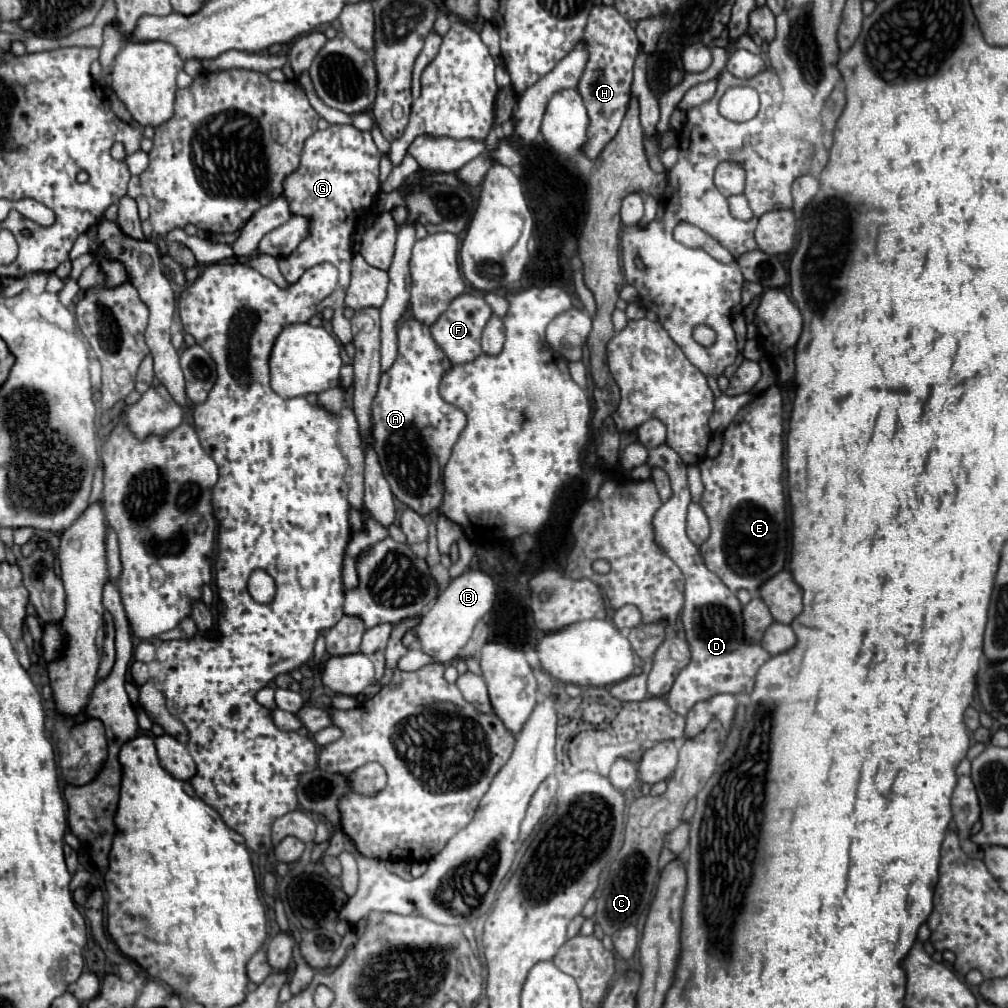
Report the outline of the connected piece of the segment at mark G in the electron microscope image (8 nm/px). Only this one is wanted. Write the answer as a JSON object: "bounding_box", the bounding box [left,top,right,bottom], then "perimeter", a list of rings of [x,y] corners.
{"bounding_box":[280,125,382,345],"perimeter":[[[330,125],[324,131],[316,131],[306,139],[302,151],[300,167],[284,181],[284,197],[290,203],[294,215],[304,215],[312,219],[310,235],[296,247],[294,253],[280,259],[280,271],[288,283],[296,283],[304,271],[320,263],[332,263],[340,271],[338,287],[328,295],[318,307],[332,307],[334,319],[332,333],[336,339],[346,345],[352,341],[350,321],[344,319],[344,295],[350,283],[350,233],[356,227],[356,221],[370,209],[374,195],[380,189],[378,181],[378,163],[382,153],[374,145],[370,131],[358,131],[352,125]]]}

